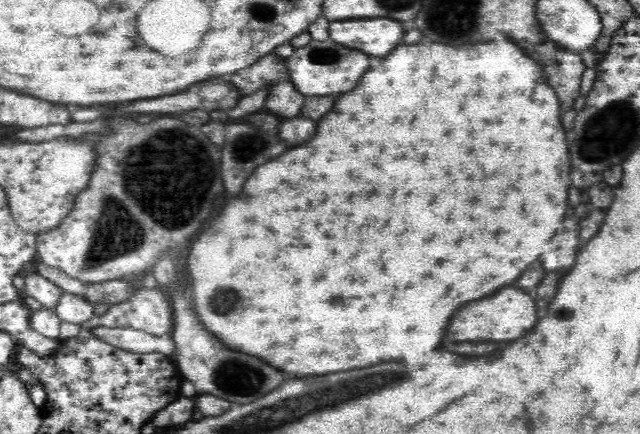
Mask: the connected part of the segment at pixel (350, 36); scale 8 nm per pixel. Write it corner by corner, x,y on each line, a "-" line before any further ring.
390,18
330,22
332,40
354,44
354,48
360,48
360,52
368,52
370,56
386,56
398,46
402,34
402,24

